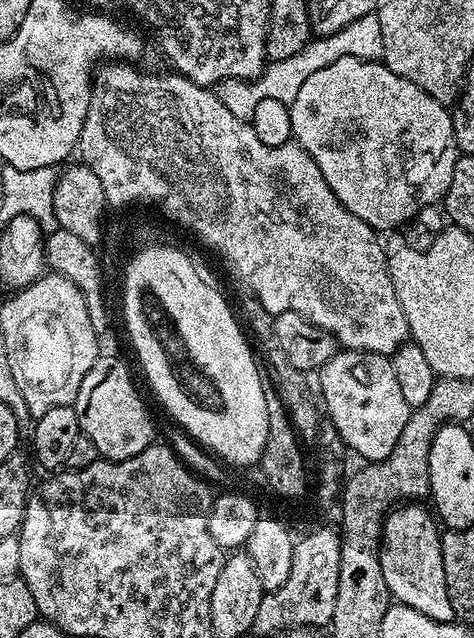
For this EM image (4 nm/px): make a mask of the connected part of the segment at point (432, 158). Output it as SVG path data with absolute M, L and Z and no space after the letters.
M357 57L334 59L330 67L314 71L298 95L288 105L292 137L297 145L318 163L322 179L330 183L330 191L338 195L346 211L354 211L362 223L377 231L396 231L419 209L441 200L450 187L450 175L458 156L452 113L435 101L422 87L394 75L380 61L363 61Z

